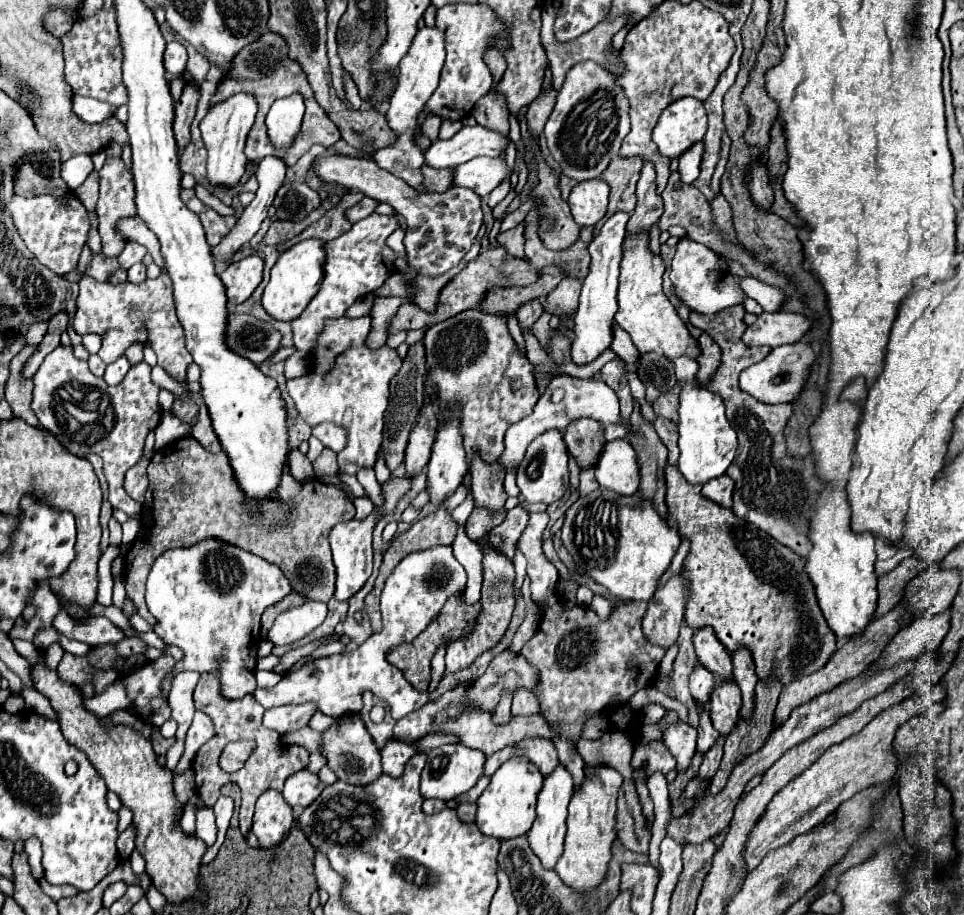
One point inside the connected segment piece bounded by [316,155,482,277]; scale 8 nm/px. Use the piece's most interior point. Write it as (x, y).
(441, 226)

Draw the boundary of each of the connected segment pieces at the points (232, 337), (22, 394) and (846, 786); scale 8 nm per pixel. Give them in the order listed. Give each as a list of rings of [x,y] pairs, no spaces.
[[[230,315],[228,317],[228,345],[238,355],[252,363],[262,363],[280,345],[282,335],[266,321],[254,319],[252,315]]]
[[[24,345],[22,351],[12,359],[10,363],[10,379],[6,383],[6,397],[10,399],[12,405],[16,405],[16,417],[24,419],[30,425],[40,425],[34,411],[32,411],[32,379],[24,379],[22,369],[28,357],[32,357],[32,351],[36,351],[36,347],[32,345]]]
[[[906,699],[900,705],[884,709],[876,719],[872,719],[860,733],[832,745],[830,749],[820,755],[816,763],[812,763],[804,773],[794,777],[786,787],[782,787],[772,801],[766,805],[764,813],[754,825],[754,831],[748,835],[748,841],[744,845],[744,861],[746,861],[746,871],[752,873],[764,855],[768,851],[784,847],[792,843],[802,833],[808,833],[812,827],[816,827],[820,821],[824,821],[832,811],[846,799],[854,797],[856,793],[874,787],[874,785],[884,785],[896,775],[896,757],[892,751],[892,739],[896,733],[896,727],[900,723],[908,721],[914,715],[920,715],[928,709],[934,707],[934,715],[942,711],[942,703],[928,705],[926,699]]]

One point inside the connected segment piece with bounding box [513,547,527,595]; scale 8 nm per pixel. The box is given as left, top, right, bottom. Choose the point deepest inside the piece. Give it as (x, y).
(519, 560)

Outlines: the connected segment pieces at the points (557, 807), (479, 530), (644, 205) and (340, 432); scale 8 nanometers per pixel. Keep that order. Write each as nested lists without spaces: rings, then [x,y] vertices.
[[[558,763],[552,775],[544,775],[544,783],[542,783],[538,803],[536,803],[536,821],[528,833],[528,841],[530,841],[532,851],[542,859],[544,867],[548,869],[552,869],[556,865],[556,859],[562,855],[562,843],[566,835],[566,807],[572,797],[572,791],[574,791],[572,775],[568,775],[568,769],[562,763]]]
[[[474,509],[472,515],[468,517],[468,523],[466,523],[466,531],[468,531],[468,537],[472,541],[478,541],[486,531],[490,531],[492,527],[496,527],[502,519],[504,519],[506,511],[498,511],[498,513],[488,513],[484,509]]]
[[[644,161],[644,169],[642,169],[642,177],[638,181],[636,197],[638,197],[638,203],[636,203],[636,209],[628,221],[630,235],[640,235],[640,231],[648,233],[650,227],[662,215],[662,197],[656,195],[654,167],[650,167],[650,161]]]
[[[320,423],[312,429],[312,435],[322,441],[324,447],[330,447],[332,451],[340,451],[346,445],[346,431],[334,423]]]

